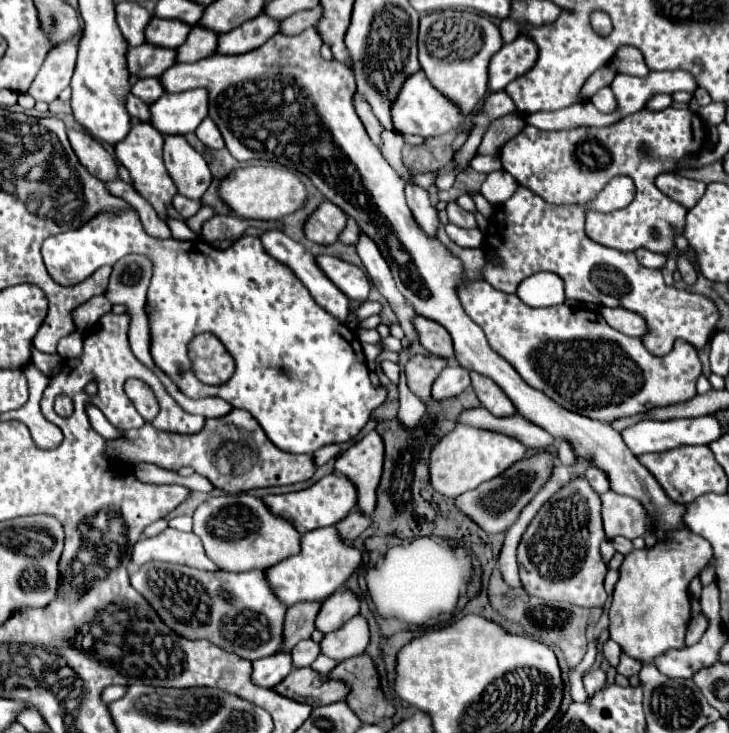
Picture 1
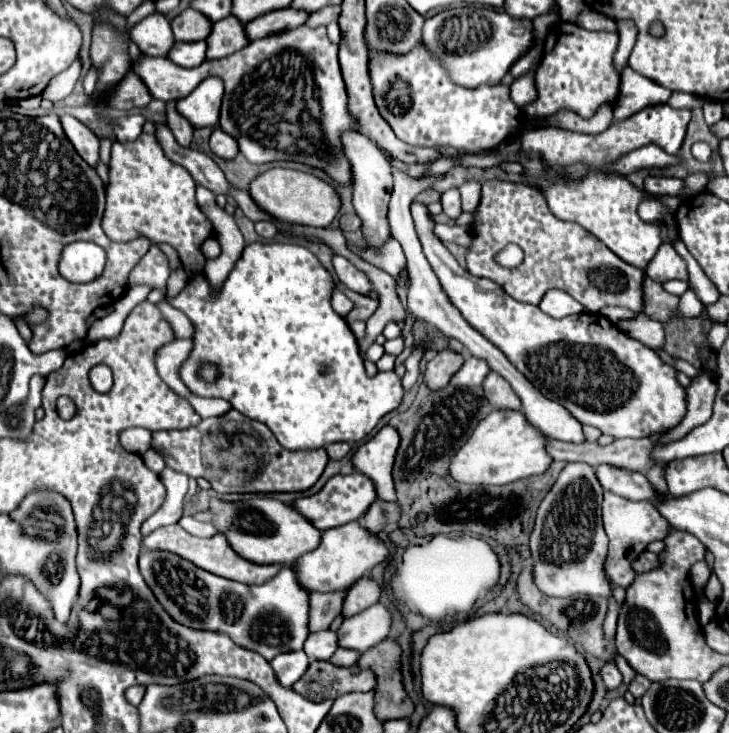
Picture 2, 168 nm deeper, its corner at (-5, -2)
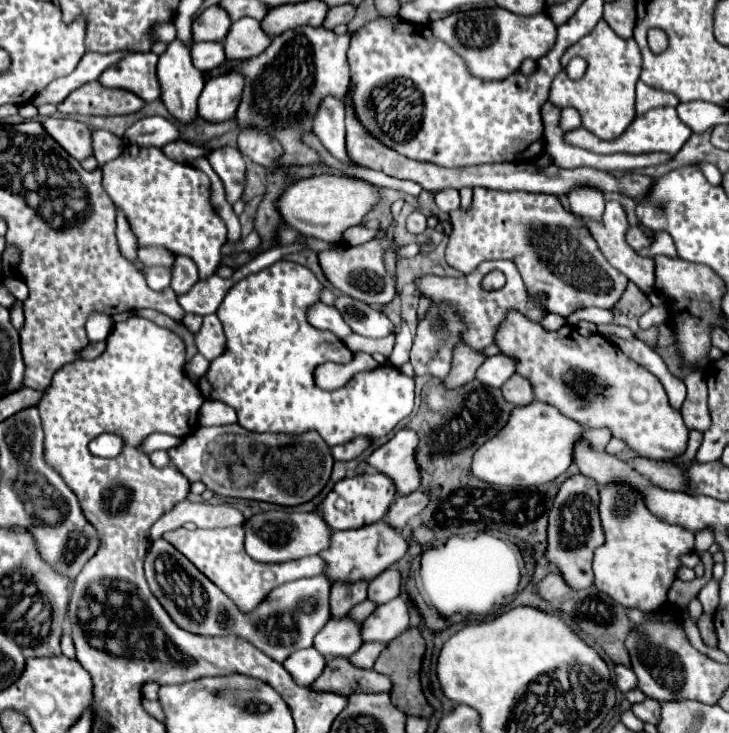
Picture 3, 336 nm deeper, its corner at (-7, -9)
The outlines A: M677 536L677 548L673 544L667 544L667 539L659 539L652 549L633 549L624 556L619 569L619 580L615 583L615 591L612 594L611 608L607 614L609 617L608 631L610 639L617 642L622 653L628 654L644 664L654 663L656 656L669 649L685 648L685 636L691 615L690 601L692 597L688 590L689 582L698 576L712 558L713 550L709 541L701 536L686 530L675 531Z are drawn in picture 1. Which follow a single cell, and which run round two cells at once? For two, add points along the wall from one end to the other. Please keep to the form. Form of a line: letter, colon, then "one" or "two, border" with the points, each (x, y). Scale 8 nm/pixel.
A: one

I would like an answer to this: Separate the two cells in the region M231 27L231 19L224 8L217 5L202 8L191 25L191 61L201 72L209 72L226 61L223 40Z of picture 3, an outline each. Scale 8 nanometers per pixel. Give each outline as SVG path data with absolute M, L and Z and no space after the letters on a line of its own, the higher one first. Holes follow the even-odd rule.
M217 5L202 8L193 18L191 25L192 41L223 42L231 27L231 19L224 8Z
M192 42L189 48L192 64L198 71L212 71L226 61L223 42Z

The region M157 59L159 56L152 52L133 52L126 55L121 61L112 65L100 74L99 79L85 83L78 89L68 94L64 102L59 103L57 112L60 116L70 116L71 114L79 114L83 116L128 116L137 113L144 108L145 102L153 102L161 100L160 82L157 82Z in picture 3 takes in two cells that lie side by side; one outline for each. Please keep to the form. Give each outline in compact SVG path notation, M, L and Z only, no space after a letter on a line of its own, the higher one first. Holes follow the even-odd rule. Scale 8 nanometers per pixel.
M133 52L100 74L100 83L132 91L144 102L161 100L160 82L157 82L157 59L152 52Z
M96 79L68 94L57 106L57 112L60 116L128 116L139 112L144 104L144 100L132 91L106 87Z

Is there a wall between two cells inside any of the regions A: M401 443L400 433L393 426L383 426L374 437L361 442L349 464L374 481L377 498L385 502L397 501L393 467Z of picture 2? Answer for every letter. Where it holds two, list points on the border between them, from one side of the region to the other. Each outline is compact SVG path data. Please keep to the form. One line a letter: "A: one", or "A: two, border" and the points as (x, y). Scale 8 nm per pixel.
A: one

